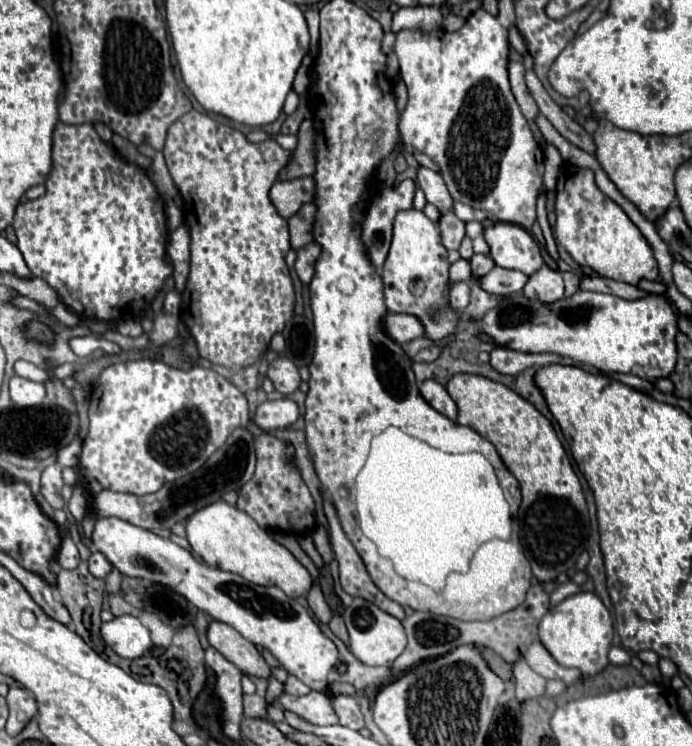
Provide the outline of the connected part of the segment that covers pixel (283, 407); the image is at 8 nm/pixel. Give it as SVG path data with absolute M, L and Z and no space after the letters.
M282 398L282 400L260 404L254 420L260 428L272 432L276 428L286 428L286 426L294 424L298 420L298 416L300 416L298 404L290 398Z

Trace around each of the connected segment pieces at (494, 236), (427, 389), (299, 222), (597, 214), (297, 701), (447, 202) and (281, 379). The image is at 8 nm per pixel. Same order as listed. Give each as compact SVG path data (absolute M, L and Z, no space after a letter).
M494 224L484 230L484 238L490 246L490 256L496 266L520 270L528 276L536 274L544 260L538 244L518 224Z
M426 380L422 386L420 386L420 394L424 396L424 400L434 408L438 410L440 414L448 416L450 420L456 420L456 404L454 400L448 396L446 388L442 384L438 384L436 380Z
M304 204L296 216L288 218L292 248L298 250L298 248L314 242L314 218L316 218L316 212L318 212L316 204Z
M566 162L560 170L556 190L556 240L580 266L628 284L638 284L640 278L658 280L658 266L648 240L624 210L598 190L592 170Z
M284 692L278 698L280 706L288 712L294 712L296 716L300 716L302 720L310 722L310 724L338 724L338 718L326 698L326 694L322 692L310 692L308 696L292 696L288 692Z
M420 166L418 168L418 184L426 194L426 200L430 204L434 204L440 212L452 208L452 196L446 190L446 184L444 184L444 180L442 180L442 176L438 172Z
M280 356L276 358L270 368L268 368L268 378L272 380L274 388L278 392L282 392L284 396L292 394L294 390L298 390L300 386L300 374L298 374L298 368L294 366L292 360Z

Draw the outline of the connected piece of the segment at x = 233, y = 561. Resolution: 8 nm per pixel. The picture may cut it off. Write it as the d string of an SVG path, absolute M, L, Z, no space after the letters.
M220 500L212 502L198 512L194 512L186 520L186 538L192 550L208 564L218 566L226 572L236 572L244 576L252 584L260 586L278 586L288 596L298 598L304 596L310 586L312 578L308 570L278 542L274 542L266 530L262 530L246 512L238 510L236 506Z

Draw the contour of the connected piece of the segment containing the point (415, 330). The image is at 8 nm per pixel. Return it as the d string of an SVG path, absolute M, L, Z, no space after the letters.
M386 312L386 316L382 318L382 330L396 344L406 344L406 342L410 342L414 338L426 336L426 330L424 330L422 322L412 314Z

